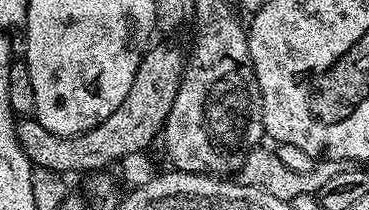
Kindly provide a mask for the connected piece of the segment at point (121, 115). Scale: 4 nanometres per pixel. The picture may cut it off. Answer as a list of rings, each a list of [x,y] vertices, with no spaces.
[[[154,43],[141,57],[141,65],[138,66],[135,74],[135,82],[131,86],[127,98],[123,98],[123,102],[119,102],[119,110],[115,110],[115,114],[111,114],[111,118],[103,118],[103,122],[99,122],[99,126],[95,126],[83,134],[64,136],[63,134],[51,134],[51,130],[47,130],[47,126],[40,124],[36,118],[18,119],[17,137],[30,162],[38,168],[46,168],[62,174],[70,174],[69,172],[97,174],[108,169],[105,168],[108,164],[113,164],[116,160],[125,160],[128,156],[143,151],[156,136],[158,139],[165,127],[167,114],[171,114],[171,106],[175,106],[175,94],[179,94],[179,82],[181,73],[185,70],[187,56],[184,51],[181,53],[173,44],[156,44]]]

